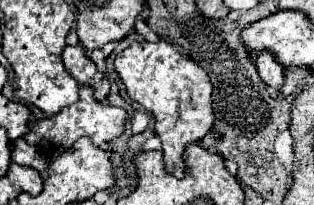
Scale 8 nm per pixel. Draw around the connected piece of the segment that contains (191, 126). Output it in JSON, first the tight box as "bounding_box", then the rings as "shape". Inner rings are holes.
{"bounding_box":[115,40,213,176],"shape":[[[167,40],[157,42],[133,42],[129,48],[117,54],[115,70],[125,84],[125,90],[131,100],[139,102],[149,110],[155,120],[155,134],[163,140],[165,154],[165,172],[179,176],[185,166],[181,154],[189,142],[199,142],[213,126],[213,108],[211,108],[211,82],[201,66],[191,58],[181,56],[181,52]]]}

